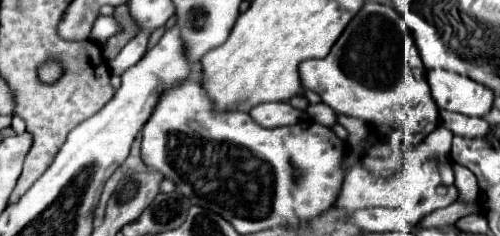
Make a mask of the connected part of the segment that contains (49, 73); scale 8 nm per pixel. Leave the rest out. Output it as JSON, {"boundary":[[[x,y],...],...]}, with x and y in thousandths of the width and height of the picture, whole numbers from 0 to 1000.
{"boundary":[[[94,258],[94,275],[86,275],[86,284],[78,292],[78,326],[82,326],[86,343],[110,343],[118,318],[122,318],[122,284],[118,284],[118,267],[110,267],[110,258]]]}

